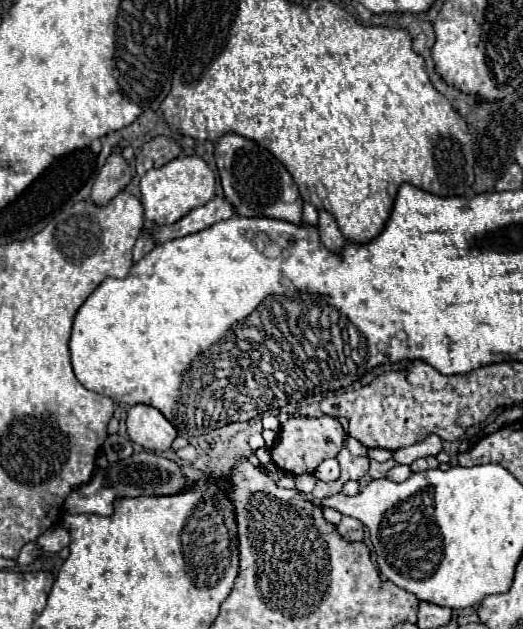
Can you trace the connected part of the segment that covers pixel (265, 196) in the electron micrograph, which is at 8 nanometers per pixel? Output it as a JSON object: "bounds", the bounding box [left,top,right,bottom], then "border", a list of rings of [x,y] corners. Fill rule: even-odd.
{"bounds":[216,133,302,223],"border":[[[226,133],[216,143],[216,165],[218,173],[222,173],[224,195],[242,217],[270,217],[288,223],[302,223],[302,199],[296,183],[292,181],[286,167],[266,149],[256,145],[254,141]]]}

